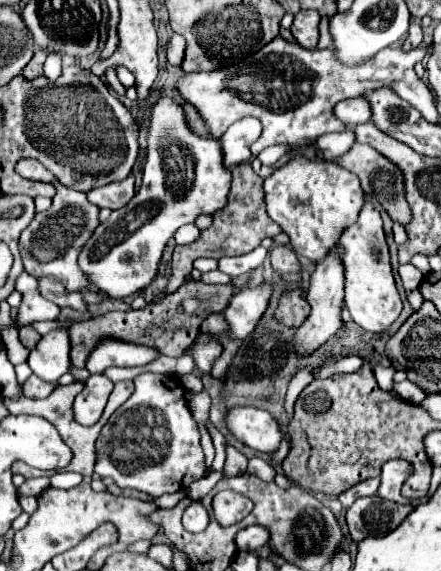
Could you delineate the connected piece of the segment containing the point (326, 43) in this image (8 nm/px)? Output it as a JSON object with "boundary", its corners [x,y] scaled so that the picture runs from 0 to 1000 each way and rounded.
{"boundary":[[[730,28],[723,42],[723,56],[726,65],[721,77],[714,89],[730,88],[730,86],[753,86],[753,67],[748,65],[746,51],[744,51],[744,40],[746,40],[746,30]]]}

